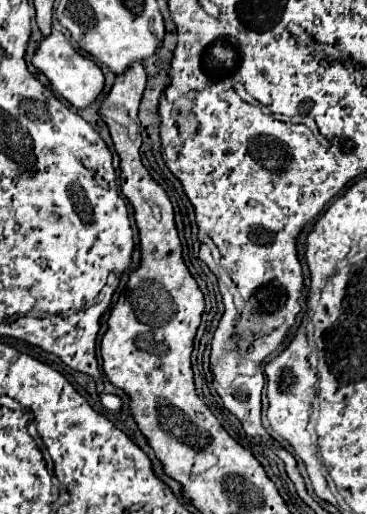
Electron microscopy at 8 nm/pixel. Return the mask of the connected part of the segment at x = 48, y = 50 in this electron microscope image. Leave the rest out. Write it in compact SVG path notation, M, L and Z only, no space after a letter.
M52 30L52 34L42 40L42 44L38 46L32 58L32 64L50 80L52 90L56 94L60 94L66 102L70 102L78 110L88 108L104 90L102 70L90 58L84 58L82 54L78 54L60 30Z

